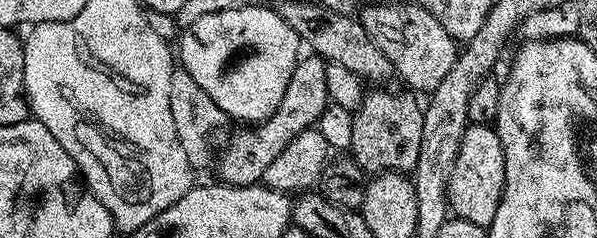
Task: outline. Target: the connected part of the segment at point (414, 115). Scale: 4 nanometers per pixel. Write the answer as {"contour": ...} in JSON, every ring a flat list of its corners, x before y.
{"contour":[[389,90,370,91,361,107,353,112,353,126,348,129,348,151,365,174,409,174,419,162,419,142,423,142,423,108,420,103,417,105,418,97,408,91,385,91]]}

